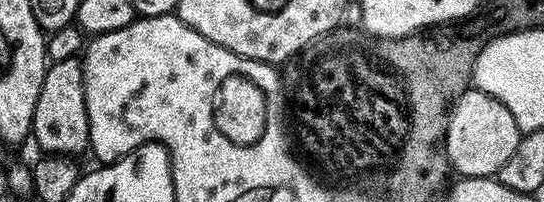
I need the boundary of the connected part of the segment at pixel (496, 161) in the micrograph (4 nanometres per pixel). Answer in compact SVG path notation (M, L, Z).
M468 89L455 100L449 111L447 121L447 161L452 168L455 167L460 172L460 176L469 179L485 179L498 176L501 165L513 157L517 150L517 145L521 138L521 128L518 119L513 117L509 109L501 101L497 101L495 96L480 91L478 89Z

